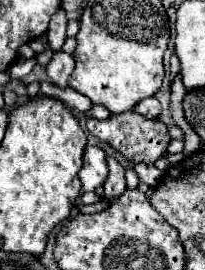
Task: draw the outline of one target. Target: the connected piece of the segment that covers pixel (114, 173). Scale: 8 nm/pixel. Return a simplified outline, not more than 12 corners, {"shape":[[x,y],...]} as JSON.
{"shape":[[108,157],[104,197],[114,201],[126,191],[124,167]]}

